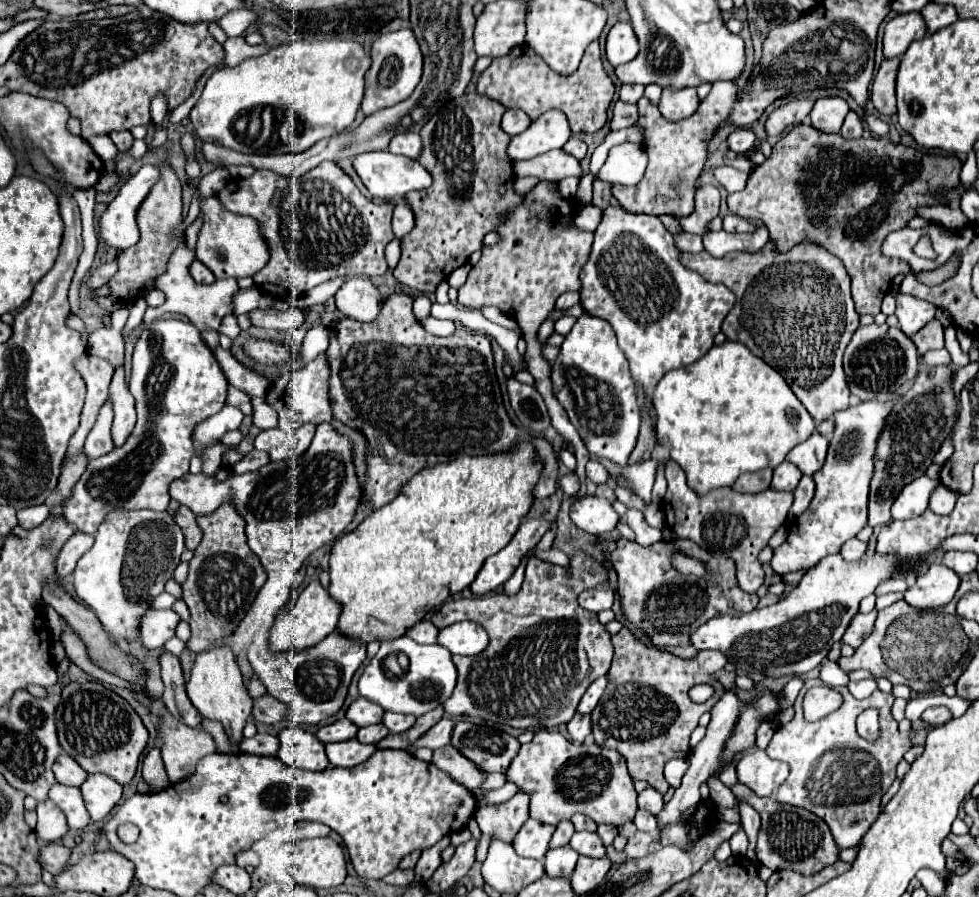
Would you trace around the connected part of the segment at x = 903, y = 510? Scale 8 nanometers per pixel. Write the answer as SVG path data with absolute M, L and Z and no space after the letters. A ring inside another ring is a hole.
M925 476L907 484L891 506L893 518L907 520L907 518L915 518L917 514L925 512L925 508L929 506L929 494L933 492L933 486L937 486L937 480L931 480Z

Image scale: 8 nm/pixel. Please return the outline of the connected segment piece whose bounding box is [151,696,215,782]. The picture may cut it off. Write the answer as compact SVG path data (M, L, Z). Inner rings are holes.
M153 696L153 704L151 704L151 710L155 714L157 720L157 726L159 726L159 738L161 738L161 754L163 754L163 764L165 764L165 770L167 770L167 776L171 782L181 782L183 778L189 778L195 768L197 768L197 762L207 756L207 754L213 754L215 752L215 742L213 738L203 732L203 730L195 730L195 728L189 728L185 726L183 722L175 720L169 710L165 710L163 702L159 696Z

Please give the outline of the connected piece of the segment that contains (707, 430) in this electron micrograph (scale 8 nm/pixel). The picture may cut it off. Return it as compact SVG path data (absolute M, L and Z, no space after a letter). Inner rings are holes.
M727 340L721 346L713 346L695 364L667 372L657 384L651 400L657 416L659 444L669 448L671 460L685 470L689 488L699 496L705 496L713 488L733 486L733 482L745 472L779 466L789 450L799 442L805 442L815 428L813 418L805 406L797 402L797 396L789 390L781 374L751 354L741 342ZM793 412L799 414L797 420L791 418Z

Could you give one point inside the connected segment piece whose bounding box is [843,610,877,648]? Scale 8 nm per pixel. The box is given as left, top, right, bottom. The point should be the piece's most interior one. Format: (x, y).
(862, 625)

